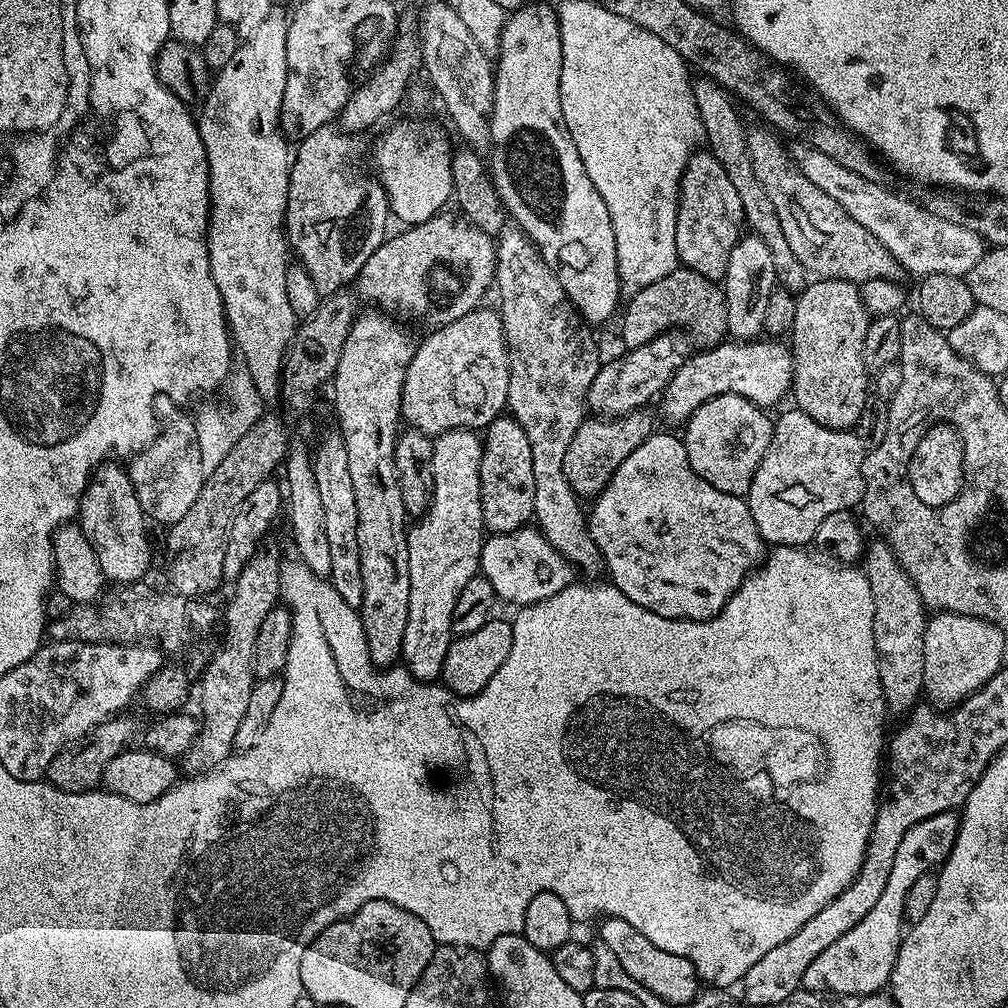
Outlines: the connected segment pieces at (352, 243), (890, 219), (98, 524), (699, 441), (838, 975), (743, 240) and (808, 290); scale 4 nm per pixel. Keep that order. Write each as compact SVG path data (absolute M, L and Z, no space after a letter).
M335 123L323 124L309 136L299 141L300 149L295 149L294 159L288 170L288 205L284 215L284 231L288 237L289 249L295 259L310 274L314 286L318 286L321 297L332 296L343 292L348 283L355 281L360 275L362 266L366 266L366 258L378 250L378 246L386 239L384 227L390 221L388 196L379 179L360 172L356 163L364 152L364 144L359 135L345 132Z
M792 140L787 145L788 154L818 190L830 194L858 226L866 226L890 254L899 262L905 273L913 272L916 278L923 278L930 274L954 274L967 277L968 271L982 258L986 250L984 239L974 230L966 230L966 226L958 226L958 222L946 222L946 218L938 218L926 210L923 203L907 200L904 196L895 196L888 186L878 182L870 182L862 178L862 174L854 174L854 170L846 170L846 166L834 162L822 150L811 148L801 140Z
M105 462L92 473L92 478L80 499L78 523L86 538L90 538L94 554L98 554L105 581L119 586L134 584L147 577L144 575L152 564L152 544L148 541L149 525L134 494L128 469L123 463Z
M726 394L710 398L683 425L682 439L690 466L714 490L747 497L750 482L754 482L754 474L772 441L773 423L773 417L747 396Z
M955 811L934 814L906 830L902 834L902 842L898 842L898 854L894 854L894 862L890 866L890 878L886 882L886 890L878 897L878 903L872 907L870 914L854 926L854 930L846 930L838 942L826 946L804 975L803 987L808 990L819 990L836 998L849 996L875 996L880 988L892 979L894 962L898 958L900 941L906 931L904 919L904 895L910 886L914 886L914 878L932 872L947 860L954 842L958 838L960 818Z
M751 234L743 235L731 251L722 281L727 304L727 330L731 339L743 342L757 339L763 333L766 308L777 282L773 255L764 240Z
M816 278L796 296L794 322L790 329L790 347L792 350L792 391L796 396L795 407L810 414L814 422L827 428L855 429L862 414L862 406L870 395L870 373L862 358L862 341L870 314L860 297L860 289L849 280L825 280Z

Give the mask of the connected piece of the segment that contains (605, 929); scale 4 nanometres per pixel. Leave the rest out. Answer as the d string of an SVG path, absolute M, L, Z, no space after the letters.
M605 916L599 924L600 940L605 950L616 959L617 966L629 976L632 984L640 984L671 1006L685 1006L699 995L702 981L696 967L686 958L654 946L654 942L650 942L642 930L634 930L634 926L630 926L630 922L622 922L622 918Z

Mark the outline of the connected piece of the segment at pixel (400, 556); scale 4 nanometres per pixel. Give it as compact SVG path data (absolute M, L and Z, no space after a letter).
M384 310L361 311L353 320L342 358L338 358L336 375L330 381L332 404L336 407L335 427L340 429L346 455L350 461L350 478L354 482L354 502L358 506L358 554L362 554L362 606L358 609L366 634L370 658L377 668L391 668L401 659L402 634L406 634L406 614L410 606L410 520L402 502L402 490L396 477L396 438L402 428L400 403L406 382L406 370L416 352L412 336Z

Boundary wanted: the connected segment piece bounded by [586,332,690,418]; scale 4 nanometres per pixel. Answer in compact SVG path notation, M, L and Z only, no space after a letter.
M678 332L664 333L656 336L650 342L644 343L642 347L625 351L625 356L620 356L617 360L601 363L598 374L594 374L594 382L590 382L590 390L588 391L587 411L592 414L599 414L604 418L613 416L625 416L631 412L650 404L650 400L656 395L661 395L665 386L668 384L673 374L679 370L687 361L690 350L685 342L687 339Z

